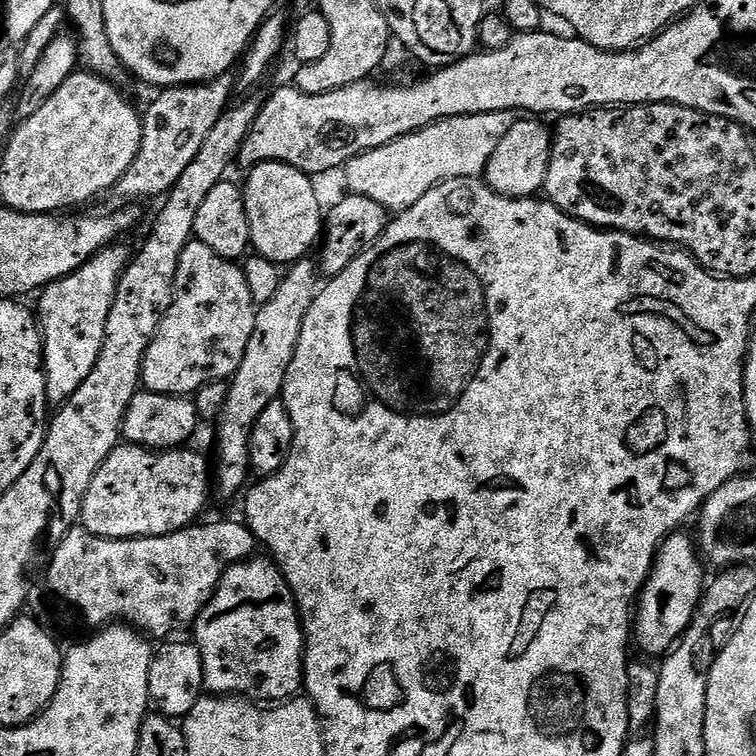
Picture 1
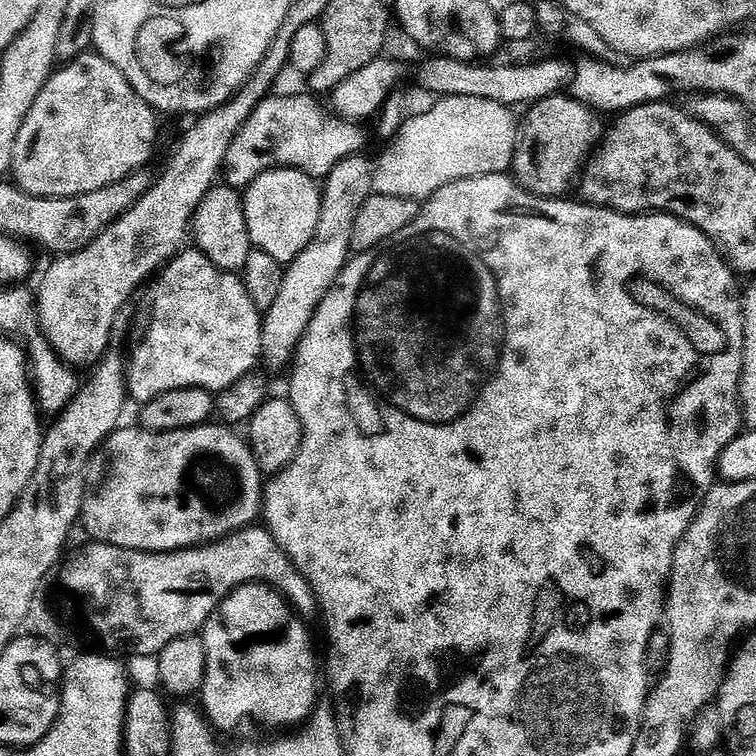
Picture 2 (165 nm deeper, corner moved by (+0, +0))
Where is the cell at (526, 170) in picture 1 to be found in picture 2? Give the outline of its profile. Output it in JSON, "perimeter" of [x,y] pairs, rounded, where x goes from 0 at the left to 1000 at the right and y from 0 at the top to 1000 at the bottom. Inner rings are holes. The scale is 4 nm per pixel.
{"perimeter":[[[751,124],[724,127],[702,139],[690,153],[677,210],[681,237],[694,254],[722,265],[746,262],[758,253],[772,218],[783,210],[799,183],[802,164],[784,144]]]}

